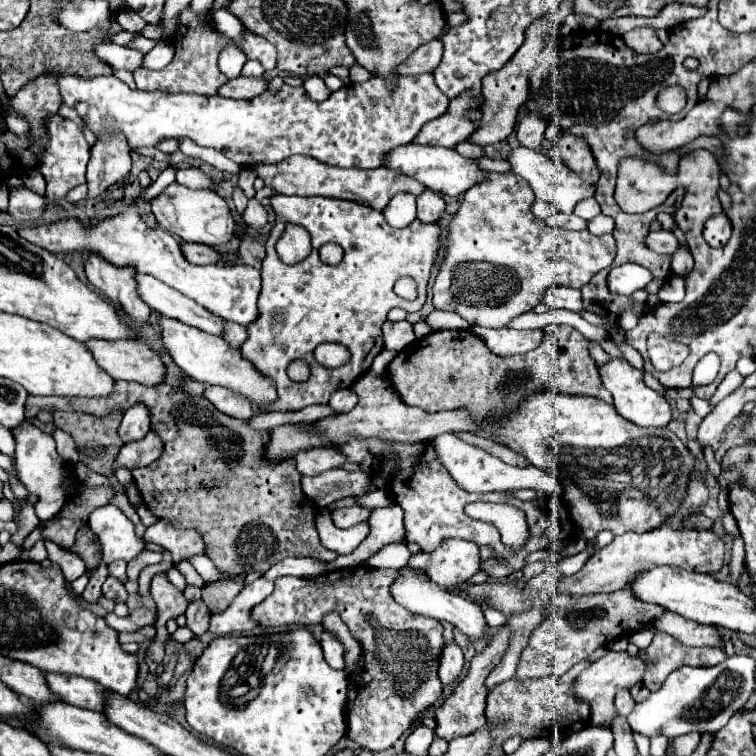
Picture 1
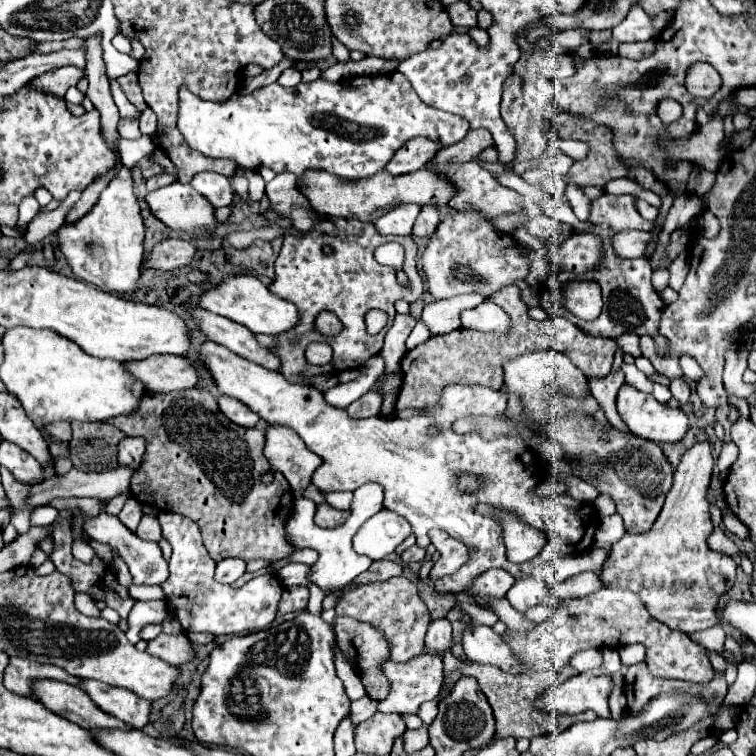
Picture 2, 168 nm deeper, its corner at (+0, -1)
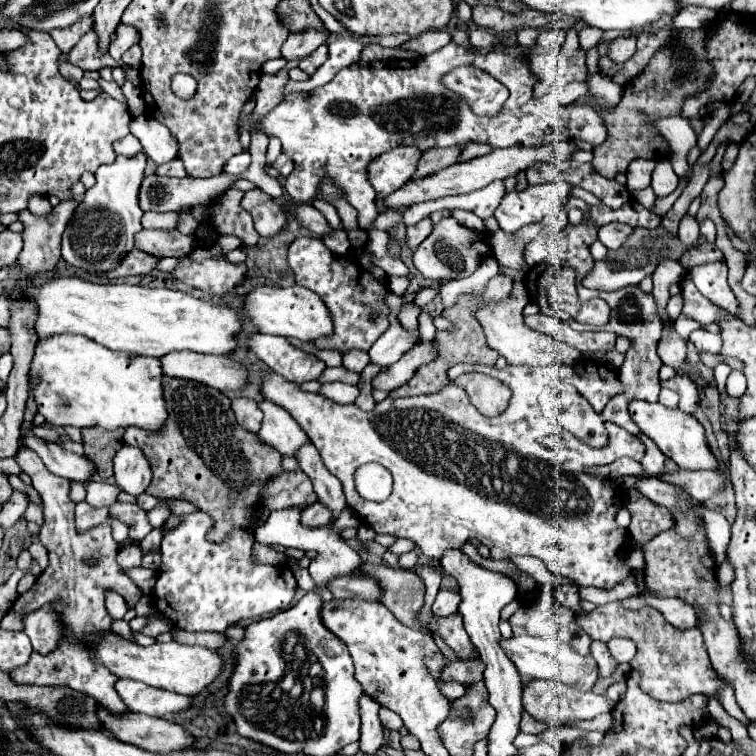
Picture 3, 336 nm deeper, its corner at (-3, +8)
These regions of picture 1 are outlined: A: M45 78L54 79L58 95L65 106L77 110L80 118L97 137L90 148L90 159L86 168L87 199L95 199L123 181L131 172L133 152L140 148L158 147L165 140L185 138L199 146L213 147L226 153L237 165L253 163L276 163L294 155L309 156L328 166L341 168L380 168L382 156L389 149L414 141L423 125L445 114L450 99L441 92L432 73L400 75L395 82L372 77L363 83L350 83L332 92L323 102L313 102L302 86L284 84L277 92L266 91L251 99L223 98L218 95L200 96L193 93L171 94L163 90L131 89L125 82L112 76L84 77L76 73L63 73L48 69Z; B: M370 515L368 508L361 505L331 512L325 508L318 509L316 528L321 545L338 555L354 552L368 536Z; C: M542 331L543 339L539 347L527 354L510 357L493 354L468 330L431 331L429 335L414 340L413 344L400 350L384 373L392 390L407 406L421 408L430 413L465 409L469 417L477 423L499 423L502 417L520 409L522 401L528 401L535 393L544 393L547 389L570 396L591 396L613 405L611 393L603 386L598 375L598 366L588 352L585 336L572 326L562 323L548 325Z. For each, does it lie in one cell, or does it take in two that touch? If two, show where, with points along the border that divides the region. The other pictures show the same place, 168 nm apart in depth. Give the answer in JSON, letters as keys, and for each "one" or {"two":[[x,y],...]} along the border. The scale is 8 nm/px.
{"A":{"two":[[97,139],[102,137],[122,137],[132,152]]},"B":{"two":[[331,512],[329,517],[341,528],[347,528],[362,522],[367,523]]},"C":"one"}

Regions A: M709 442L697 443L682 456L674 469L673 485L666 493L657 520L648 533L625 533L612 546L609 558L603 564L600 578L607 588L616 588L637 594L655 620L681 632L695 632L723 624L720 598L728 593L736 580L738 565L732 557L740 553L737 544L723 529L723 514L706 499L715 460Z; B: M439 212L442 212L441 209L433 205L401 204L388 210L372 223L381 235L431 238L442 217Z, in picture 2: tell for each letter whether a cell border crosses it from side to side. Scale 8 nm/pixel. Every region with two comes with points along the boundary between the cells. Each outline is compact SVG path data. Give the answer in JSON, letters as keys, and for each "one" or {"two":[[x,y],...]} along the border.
{"A":{"two":[[710,506],[708,511],[713,529],[706,538],[706,543],[713,550],[731,557]]},"B":{"two":[[422,206],[413,223],[411,234]]}}

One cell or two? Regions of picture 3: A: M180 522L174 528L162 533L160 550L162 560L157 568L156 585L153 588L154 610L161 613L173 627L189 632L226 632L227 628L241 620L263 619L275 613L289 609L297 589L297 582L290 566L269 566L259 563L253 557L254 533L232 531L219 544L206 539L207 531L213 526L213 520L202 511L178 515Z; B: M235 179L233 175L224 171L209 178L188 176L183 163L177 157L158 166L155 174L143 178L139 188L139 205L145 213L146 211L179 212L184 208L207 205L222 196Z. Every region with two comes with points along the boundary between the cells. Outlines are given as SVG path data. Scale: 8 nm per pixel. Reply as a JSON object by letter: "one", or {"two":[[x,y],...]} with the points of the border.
{"A":"one","B":{"two":[[155,174],[175,177],[186,175]]}}

